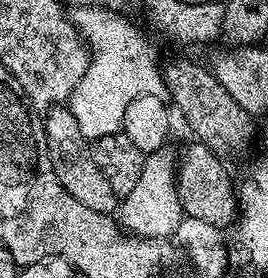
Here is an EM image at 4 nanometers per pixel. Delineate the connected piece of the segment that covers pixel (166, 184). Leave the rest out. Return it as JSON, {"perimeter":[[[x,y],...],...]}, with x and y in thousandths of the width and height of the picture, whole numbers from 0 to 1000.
{"perimeter":[[[627,532],[590,550],[552,554],[534,586],[534,615],[504,655],[504,676],[444,723],[444,809],[504,853],[642,856],[683,802],[672,701],[660,694],[653,565]]]}

